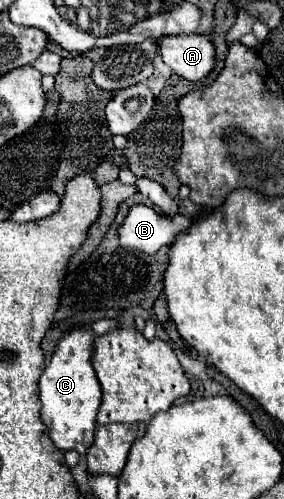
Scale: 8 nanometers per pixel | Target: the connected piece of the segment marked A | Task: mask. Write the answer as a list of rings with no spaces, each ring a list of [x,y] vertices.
[[[164,36],[158,40],[158,54],[178,76],[200,80],[214,68],[214,46],[208,36]]]

